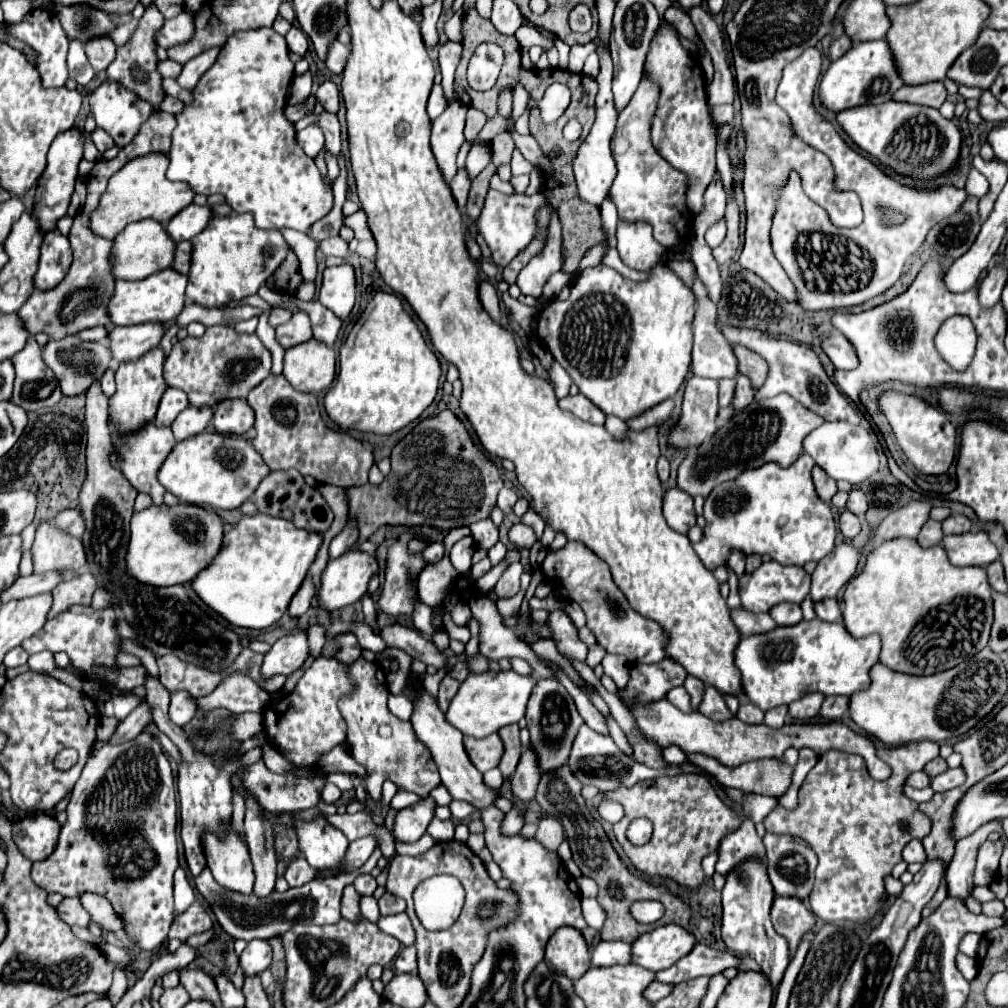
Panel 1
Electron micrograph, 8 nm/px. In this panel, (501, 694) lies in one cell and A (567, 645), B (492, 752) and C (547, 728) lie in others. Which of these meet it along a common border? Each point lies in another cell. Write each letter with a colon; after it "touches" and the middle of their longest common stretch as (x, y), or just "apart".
A: apart
B: touches (479, 737)
C: touches (529, 697)

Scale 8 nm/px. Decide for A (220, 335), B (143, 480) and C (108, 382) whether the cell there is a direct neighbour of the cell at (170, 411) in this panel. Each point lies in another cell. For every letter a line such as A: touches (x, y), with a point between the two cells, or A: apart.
A: touches (182, 391)
B: touches (160, 426)
C: apart

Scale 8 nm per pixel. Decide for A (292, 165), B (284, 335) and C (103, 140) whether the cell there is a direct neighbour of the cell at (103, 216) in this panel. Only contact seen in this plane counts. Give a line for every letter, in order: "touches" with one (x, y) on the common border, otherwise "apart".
A: touches (177, 180)
B: apart
C: apart

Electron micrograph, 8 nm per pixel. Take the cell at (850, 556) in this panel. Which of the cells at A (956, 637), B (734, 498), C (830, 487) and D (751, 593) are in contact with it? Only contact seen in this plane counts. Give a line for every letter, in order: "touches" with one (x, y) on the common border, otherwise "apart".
A: touches (849, 579)
B: touches (829, 553)
C: apart
D: touches (809, 584)

